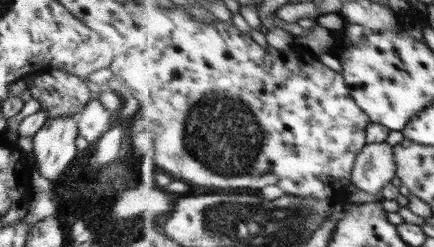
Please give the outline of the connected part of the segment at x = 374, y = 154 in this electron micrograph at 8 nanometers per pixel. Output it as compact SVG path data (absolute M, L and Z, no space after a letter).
M370 143L357 157L352 182L364 192L378 194L392 184L394 177L399 177L394 145Z

